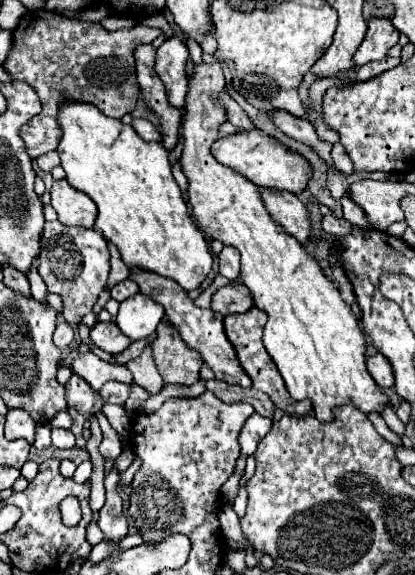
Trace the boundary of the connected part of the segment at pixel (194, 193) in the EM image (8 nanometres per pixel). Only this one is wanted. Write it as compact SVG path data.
M198 63L194 65L194 75L188 79L188 93L186 105L182 115L182 171L188 179L188 201L192 205L192 213L196 217L198 227L210 239L218 239L224 245L232 245L242 255L242 273L240 281L250 289L252 301L258 309L266 311L268 323L264 327L264 347L272 361L276 363L286 389L292 399L310 399L316 419L332 421L334 407L344 403L352 403L362 413L382 413L386 405L390 405L388 395L376 385L372 375L366 369L366 337L358 327L356 315L352 313L350 305L342 301L338 287L326 277L318 261L306 253L302 243L298 243L292 235L288 235L278 221L270 217L266 211L260 191L248 179L238 175L236 171L224 167L214 159L210 153L212 143L218 139L218 131L222 123L226 123L226 109L218 103L218 95L224 91L224 71L220 63Z

